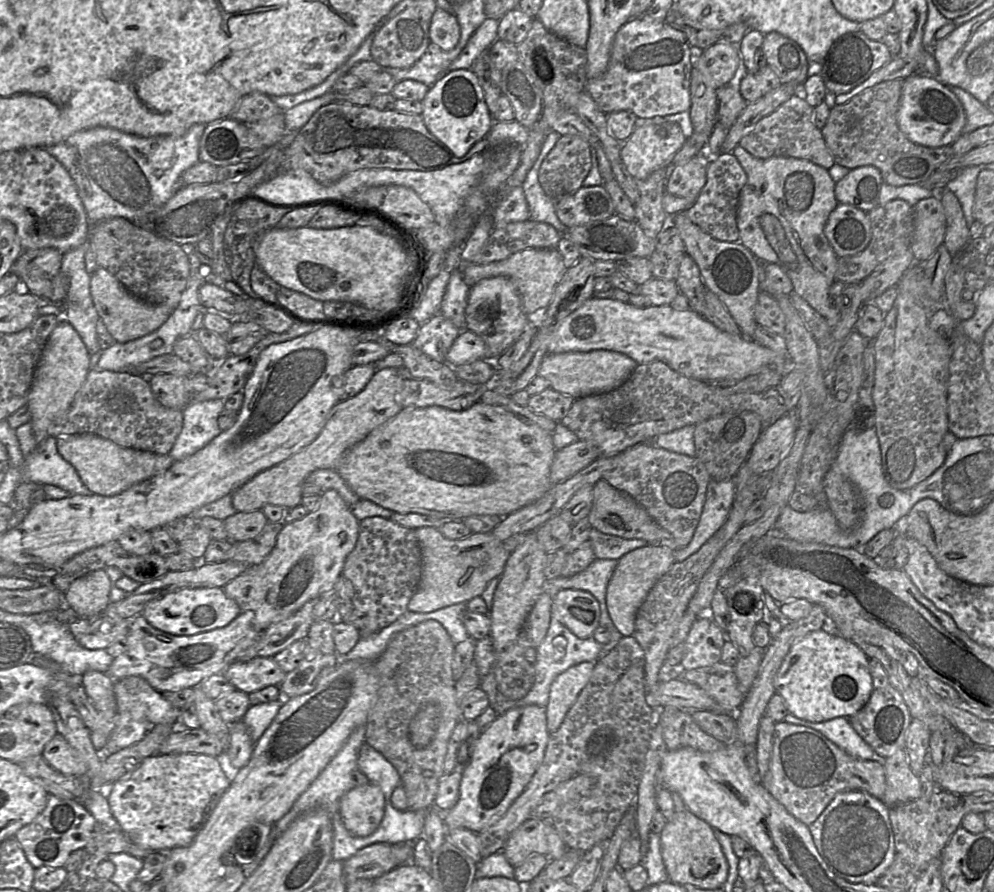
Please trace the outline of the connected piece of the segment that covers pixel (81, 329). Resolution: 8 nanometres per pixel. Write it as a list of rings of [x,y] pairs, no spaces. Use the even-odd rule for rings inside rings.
[[[88,243],[63,255],[60,272],[66,274],[70,284],[65,300],[64,320],[79,333],[90,355],[100,350],[96,324],[101,318],[94,306],[91,292],[91,274],[86,270],[85,253]]]

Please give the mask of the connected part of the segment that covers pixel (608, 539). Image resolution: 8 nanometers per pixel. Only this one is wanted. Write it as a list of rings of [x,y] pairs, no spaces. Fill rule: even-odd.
[[[593,527],[588,541],[592,546],[595,559],[612,559],[617,561],[635,549],[650,545],[641,539],[624,539],[604,534]]]

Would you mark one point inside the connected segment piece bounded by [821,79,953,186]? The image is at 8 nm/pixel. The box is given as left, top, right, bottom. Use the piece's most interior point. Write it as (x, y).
(864, 131)

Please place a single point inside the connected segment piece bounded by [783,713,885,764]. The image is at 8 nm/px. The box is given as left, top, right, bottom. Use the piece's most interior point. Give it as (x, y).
(838, 730)

